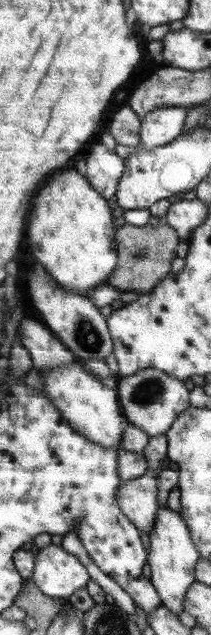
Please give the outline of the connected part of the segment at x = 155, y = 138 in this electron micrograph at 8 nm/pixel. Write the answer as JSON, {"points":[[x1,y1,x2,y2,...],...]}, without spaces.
{"points":[[160,107,140,120,139,141,145,149,168,144,181,135,185,108]]}

